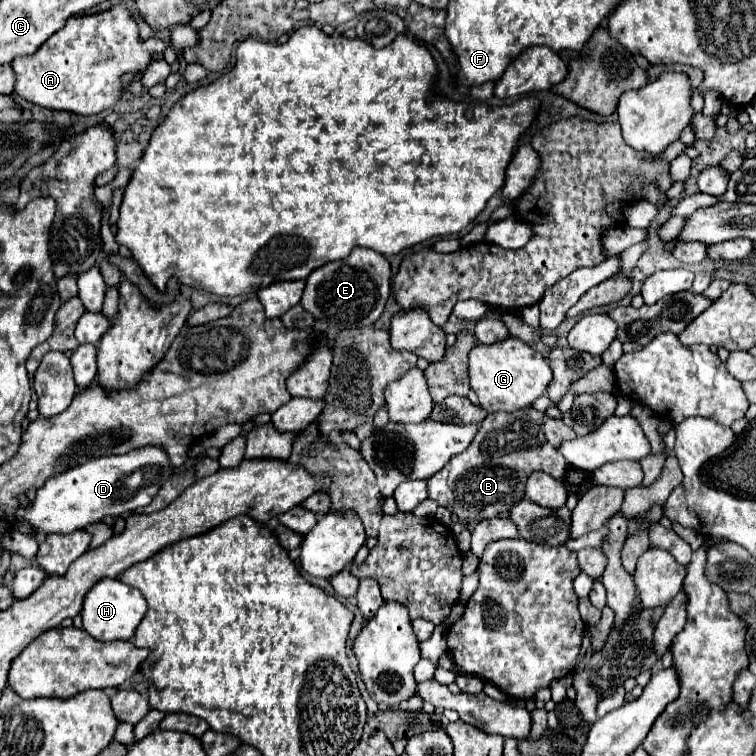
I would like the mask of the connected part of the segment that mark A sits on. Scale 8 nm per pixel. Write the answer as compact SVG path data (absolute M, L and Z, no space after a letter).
M116 4L112 10L102 14L70 16L66 26L52 34L34 54L14 58L14 92L42 108L94 116L120 102L122 76L128 72L142 72L150 64L152 53L163 53L170 46L184 52L186 48L196 48L198 44L200 34L190 24L174 26L168 42L156 38L140 42L134 18L128 14L124 4Z

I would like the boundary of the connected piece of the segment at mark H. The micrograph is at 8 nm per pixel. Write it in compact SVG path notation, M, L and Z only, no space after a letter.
M102 578L86 594L80 614L84 618L84 630L96 640L132 640L136 626L146 614L146 600L136 588L130 588L116 578Z

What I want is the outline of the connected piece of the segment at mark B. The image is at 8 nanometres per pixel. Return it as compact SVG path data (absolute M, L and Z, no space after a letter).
M532 408L492 412L480 424L476 438L466 452L452 456L440 472L428 478L428 498L438 502L438 506L448 508L452 514L458 514L466 524L496 518L524 498L526 478L534 470L548 472L554 478L564 478L566 460L560 456L558 444L574 436L576 434L560 420L552 420L544 412L536 412Z

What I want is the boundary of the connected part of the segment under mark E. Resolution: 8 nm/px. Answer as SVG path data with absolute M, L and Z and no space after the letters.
M354 248L344 260L326 262L306 278L306 290L300 300L316 322L328 332L340 332L360 326L372 326L390 298L390 262L370 248Z

